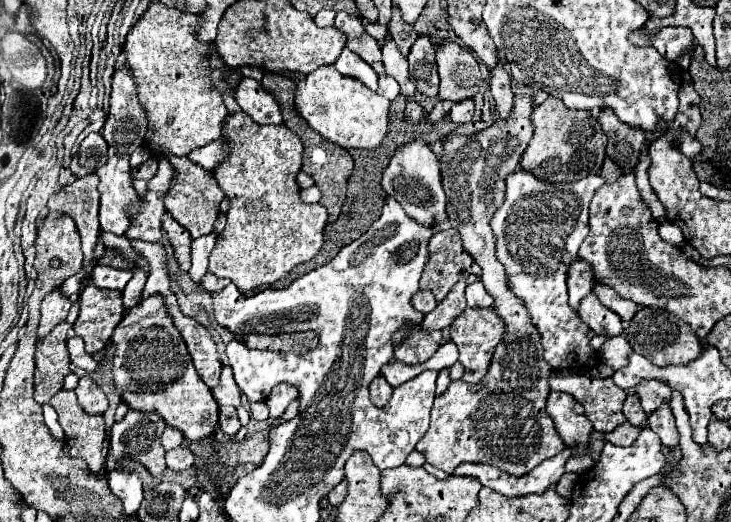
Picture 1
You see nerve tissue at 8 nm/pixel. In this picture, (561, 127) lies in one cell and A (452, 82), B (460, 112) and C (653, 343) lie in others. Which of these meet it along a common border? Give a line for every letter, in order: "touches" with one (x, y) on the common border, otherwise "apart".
A: apart
B: apart
C: apart

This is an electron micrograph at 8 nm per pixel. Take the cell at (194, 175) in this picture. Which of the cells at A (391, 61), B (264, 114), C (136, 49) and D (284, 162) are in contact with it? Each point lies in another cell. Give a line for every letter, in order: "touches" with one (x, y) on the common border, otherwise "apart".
A: apart
B: apart
C: touches (171, 153)
D: touches (218, 183)

